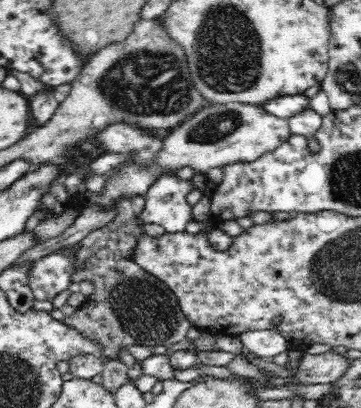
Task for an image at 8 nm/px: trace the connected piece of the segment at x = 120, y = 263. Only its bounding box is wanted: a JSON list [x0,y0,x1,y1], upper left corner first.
[62,194,191,360]

